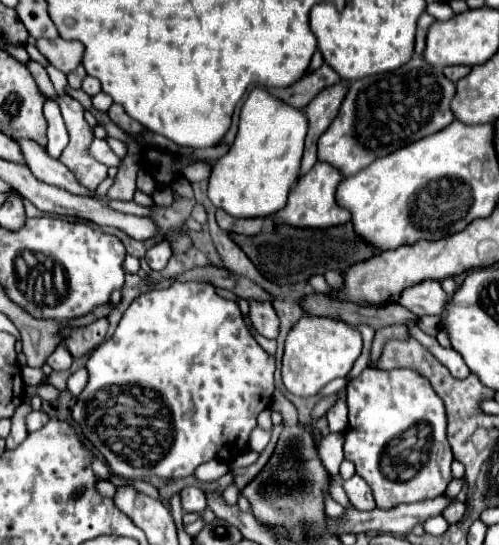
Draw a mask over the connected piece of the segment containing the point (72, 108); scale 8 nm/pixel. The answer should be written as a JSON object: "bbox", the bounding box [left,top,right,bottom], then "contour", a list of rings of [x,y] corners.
{"bbox":[53,94,107,190],"contour":[[[57,94],[53,100],[59,104],[63,120],[67,124],[67,132],[69,132],[69,146],[61,154],[61,162],[77,176],[77,180],[85,188],[95,190],[107,178],[107,166],[97,162],[89,154],[89,146],[93,142],[93,132],[83,118],[85,108],[69,96]]]}

